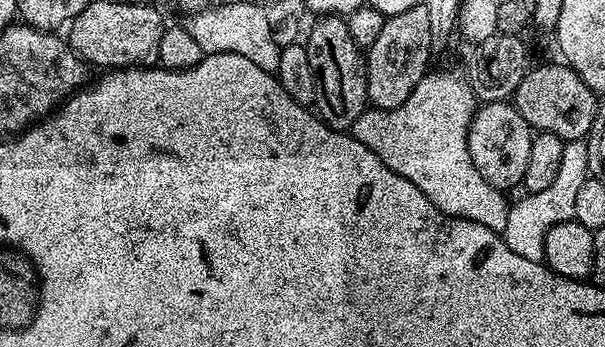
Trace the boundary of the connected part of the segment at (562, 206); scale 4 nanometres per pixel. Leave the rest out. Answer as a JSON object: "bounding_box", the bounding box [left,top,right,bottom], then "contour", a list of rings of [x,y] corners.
{"bounding_box":[502,139,589,261],"contour":[[[584,139],[567,141],[562,150],[562,166],[558,166],[558,178],[554,178],[551,186],[546,186],[546,190],[528,192],[517,204],[515,201],[509,207],[506,230],[502,234],[506,246],[510,246],[514,254],[522,254],[522,258],[543,261],[546,230],[550,230],[550,226],[558,222],[573,219],[574,201],[577,199],[578,190],[587,179],[589,174],[586,166],[586,142]]]}

